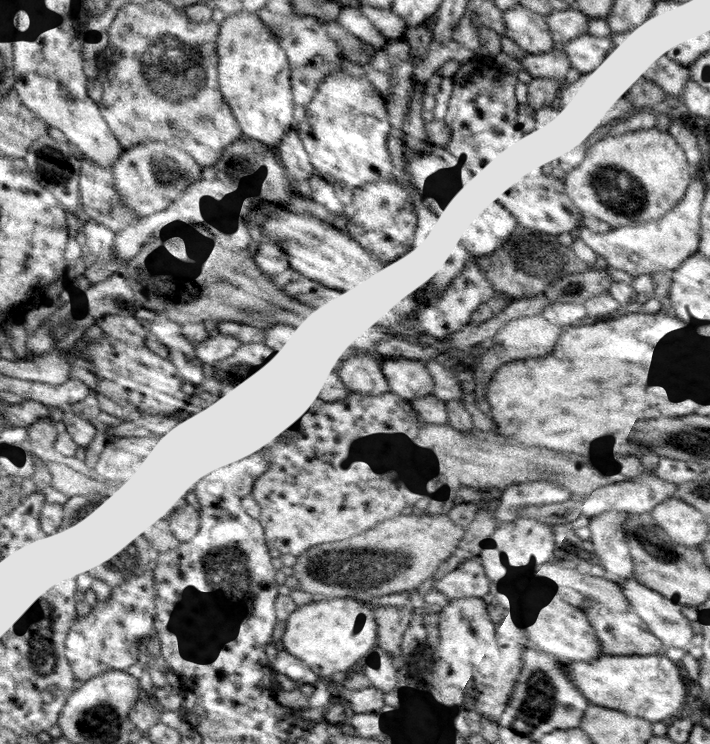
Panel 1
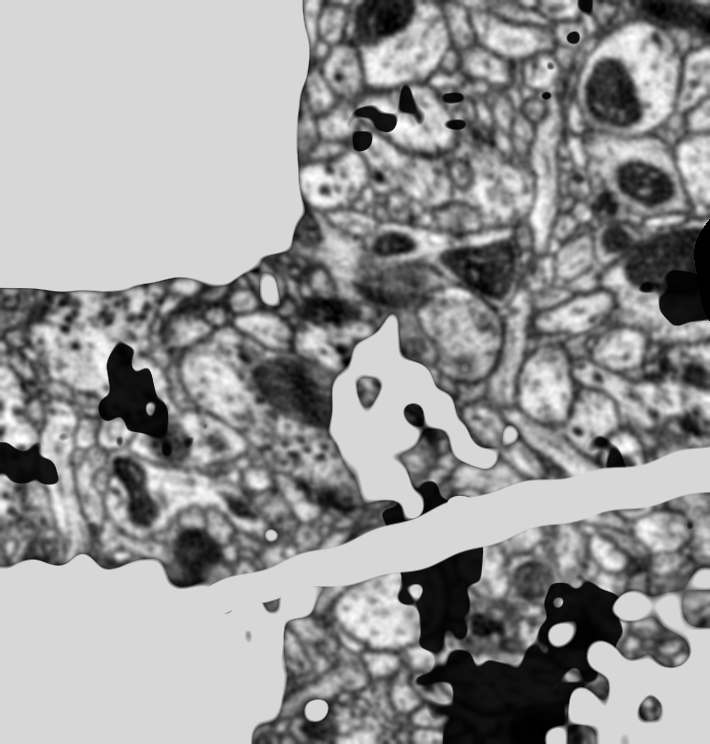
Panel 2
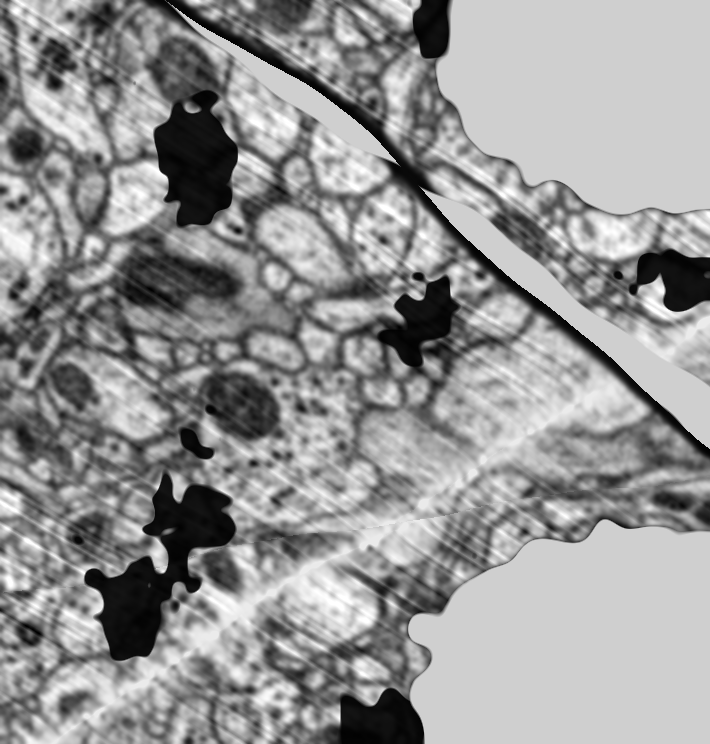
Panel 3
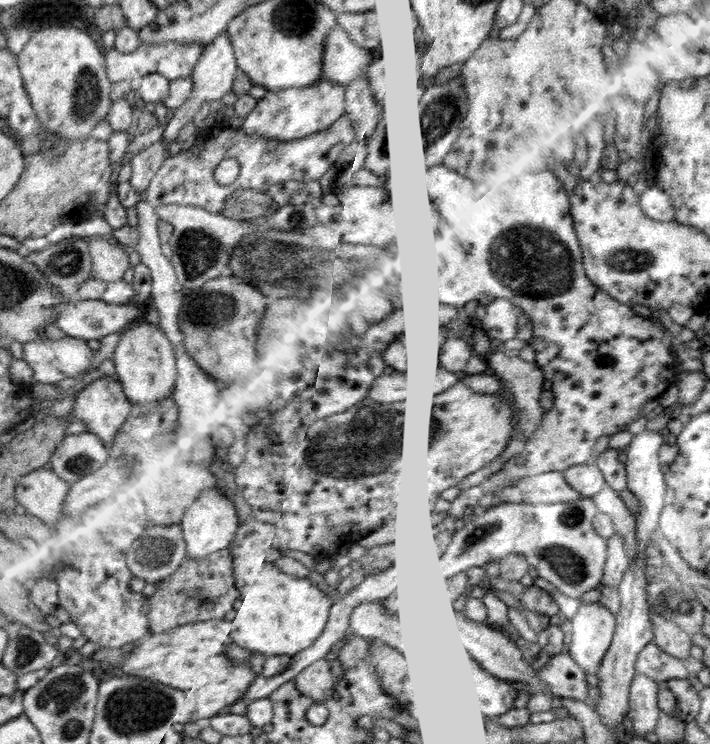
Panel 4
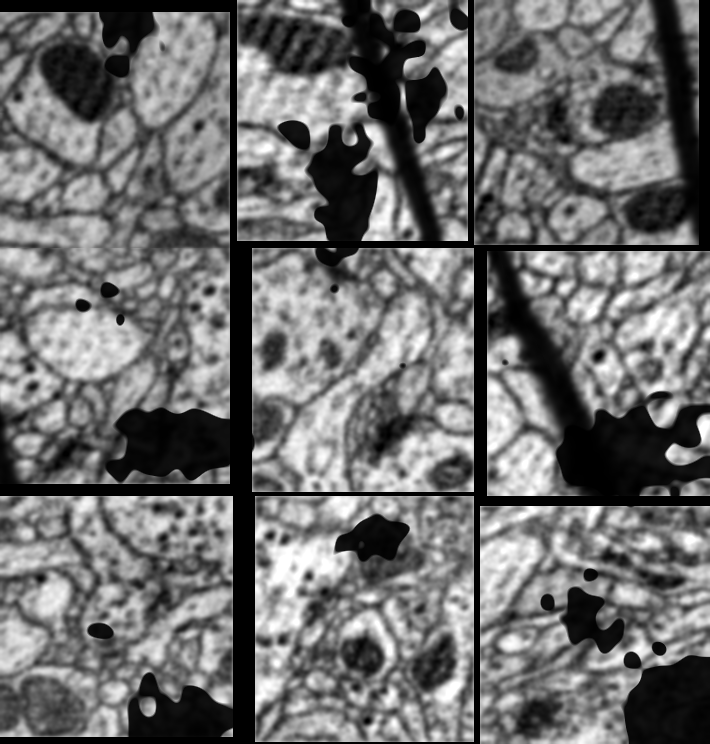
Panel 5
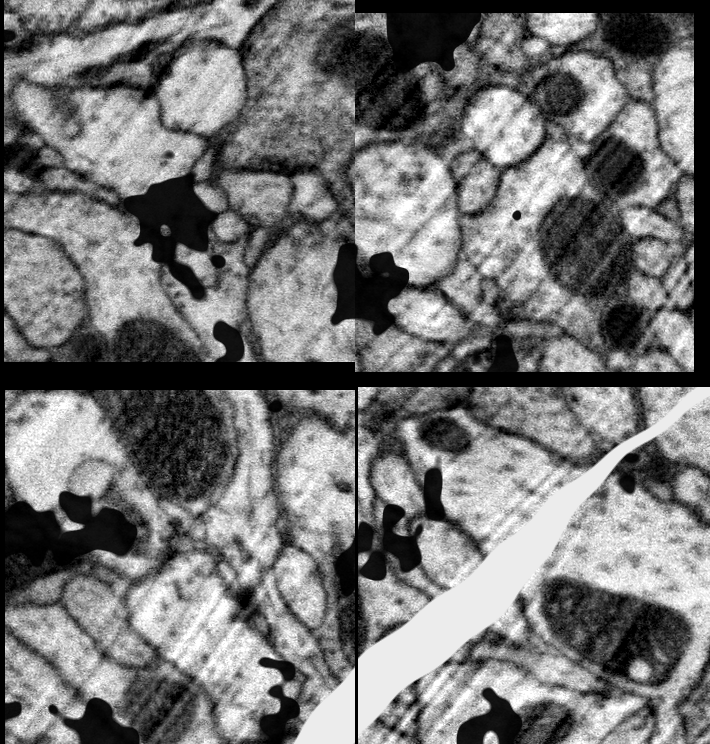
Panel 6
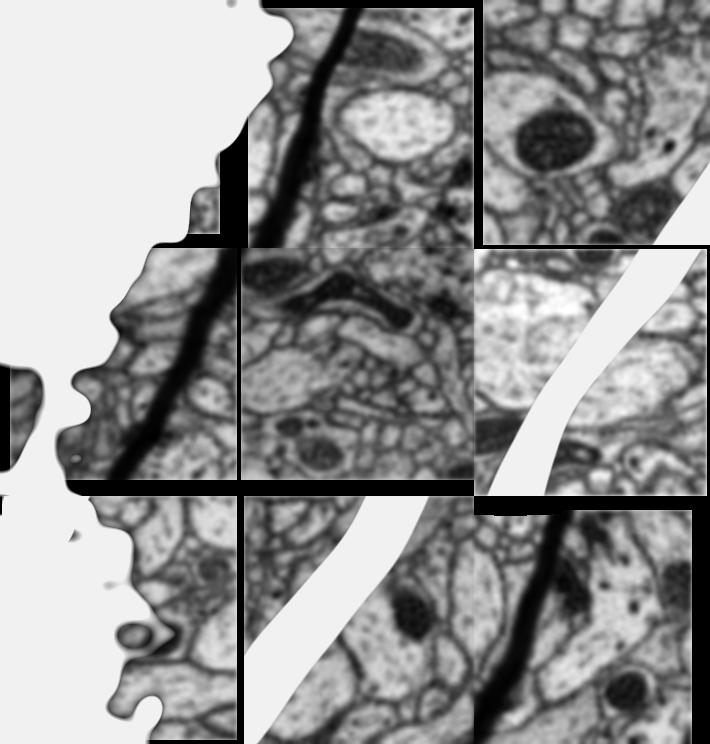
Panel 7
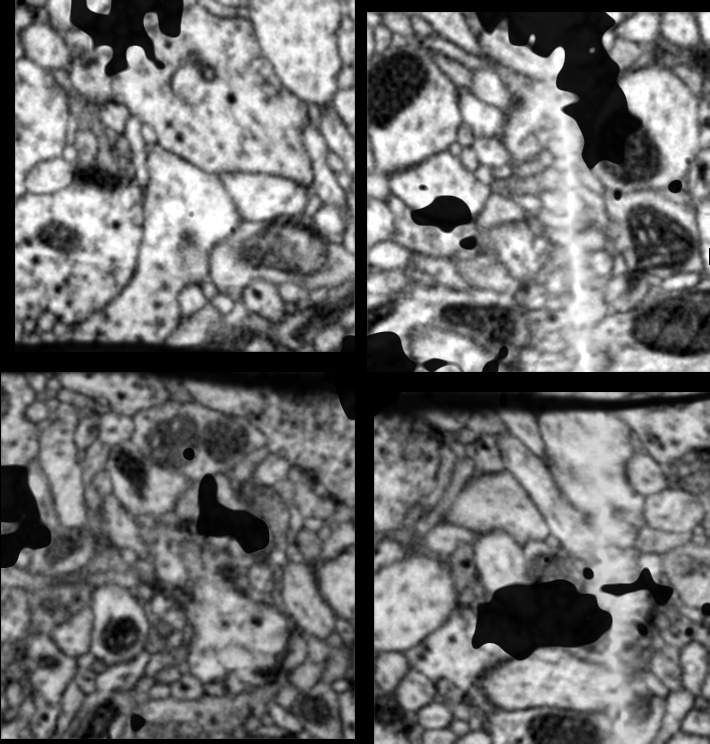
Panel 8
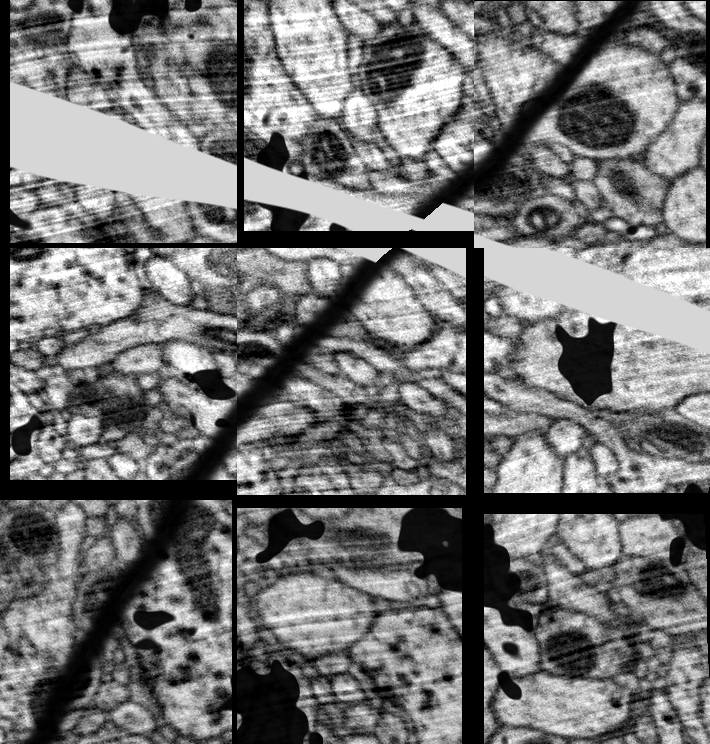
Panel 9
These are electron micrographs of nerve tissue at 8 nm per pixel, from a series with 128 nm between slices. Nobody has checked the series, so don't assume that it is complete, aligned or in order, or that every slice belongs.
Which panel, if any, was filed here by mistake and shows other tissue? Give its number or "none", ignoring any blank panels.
6

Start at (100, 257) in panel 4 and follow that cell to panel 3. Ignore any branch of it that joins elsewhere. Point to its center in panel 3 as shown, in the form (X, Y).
(505, 314)

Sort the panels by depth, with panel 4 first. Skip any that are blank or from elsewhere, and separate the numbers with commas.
4, 2, 8, 5, 9, 7, 1, 3

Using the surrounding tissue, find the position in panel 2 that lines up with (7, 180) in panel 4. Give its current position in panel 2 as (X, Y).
(686, 163)

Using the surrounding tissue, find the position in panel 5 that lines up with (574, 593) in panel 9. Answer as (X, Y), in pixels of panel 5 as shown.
(618, 59)

